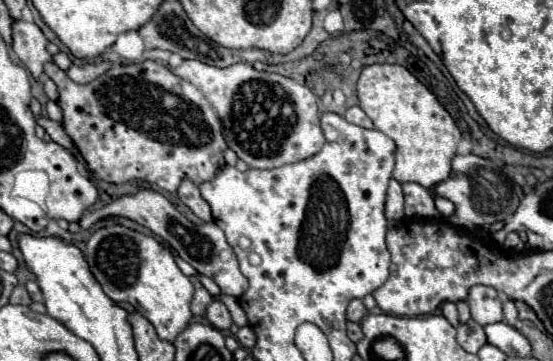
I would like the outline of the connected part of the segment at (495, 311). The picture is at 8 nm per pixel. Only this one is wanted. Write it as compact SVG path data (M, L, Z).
M475 285L469 289L467 303L471 307L471 317L479 325L489 325L503 321L503 309L501 309L501 299L493 287L485 285Z

